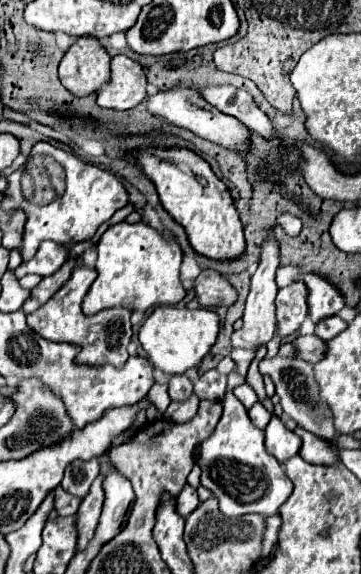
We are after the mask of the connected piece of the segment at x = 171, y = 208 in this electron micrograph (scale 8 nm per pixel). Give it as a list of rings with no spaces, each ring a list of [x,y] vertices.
[[[160,148],[134,152],[134,160],[156,184],[162,206],[178,224],[184,226],[192,248],[200,256],[212,260],[236,260],[244,254],[246,242],[234,200],[226,184],[210,170],[208,162],[204,162],[190,150],[160,150]]]

